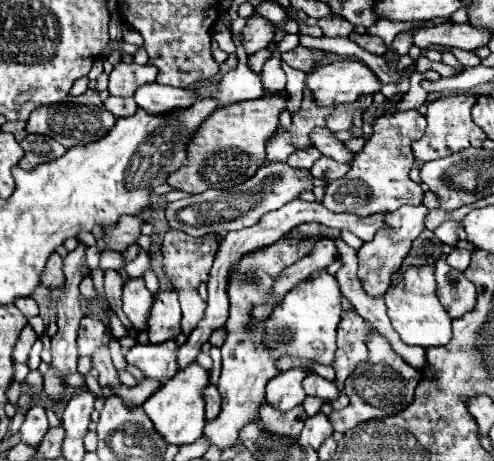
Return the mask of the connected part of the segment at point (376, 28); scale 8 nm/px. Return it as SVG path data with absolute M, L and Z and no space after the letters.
M380 19L380 21L376 21L372 27L368 27L366 31L372 33L372 35L382 37L387 48L391 51L391 44L394 37L396 37L400 31L406 31L406 29L416 27L416 25L418 25L418 23L390 23L390 21L386 21L386 19Z

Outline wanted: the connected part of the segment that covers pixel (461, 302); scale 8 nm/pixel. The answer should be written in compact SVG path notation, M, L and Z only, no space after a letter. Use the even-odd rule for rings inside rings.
M440 259L436 263L436 283L438 283L438 299L452 319L458 319L474 309L476 305L474 283L466 279L464 271L450 267L446 259Z

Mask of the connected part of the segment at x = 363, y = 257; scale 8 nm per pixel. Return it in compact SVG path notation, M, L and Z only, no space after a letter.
M404 205L398 211L388 213L388 219L386 219L388 225L384 229L380 229L372 241L364 243L358 249L358 263L360 263L358 277L360 277L366 293L370 293L370 295L384 295L386 293L386 289L390 285L390 275L400 267L402 259L406 257L406 251L410 249L410 243L426 229L424 227L426 215L428 215L426 205L418 205L418 207Z

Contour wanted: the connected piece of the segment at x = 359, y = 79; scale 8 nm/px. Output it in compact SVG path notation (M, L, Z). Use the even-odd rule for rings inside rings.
M340 59L318 67L306 77L306 87L312 91L318 105L354 103L362 95L374 95L382 89L382 81L356 59Z

